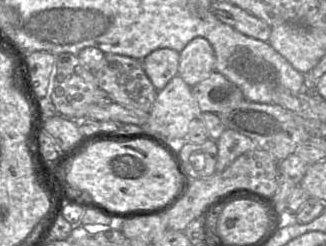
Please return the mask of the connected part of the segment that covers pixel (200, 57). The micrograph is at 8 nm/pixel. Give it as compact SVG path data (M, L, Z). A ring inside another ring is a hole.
M202 37L192 39L179 52L178 75L193 87L210 76L214 69L215 55L211 44Z

